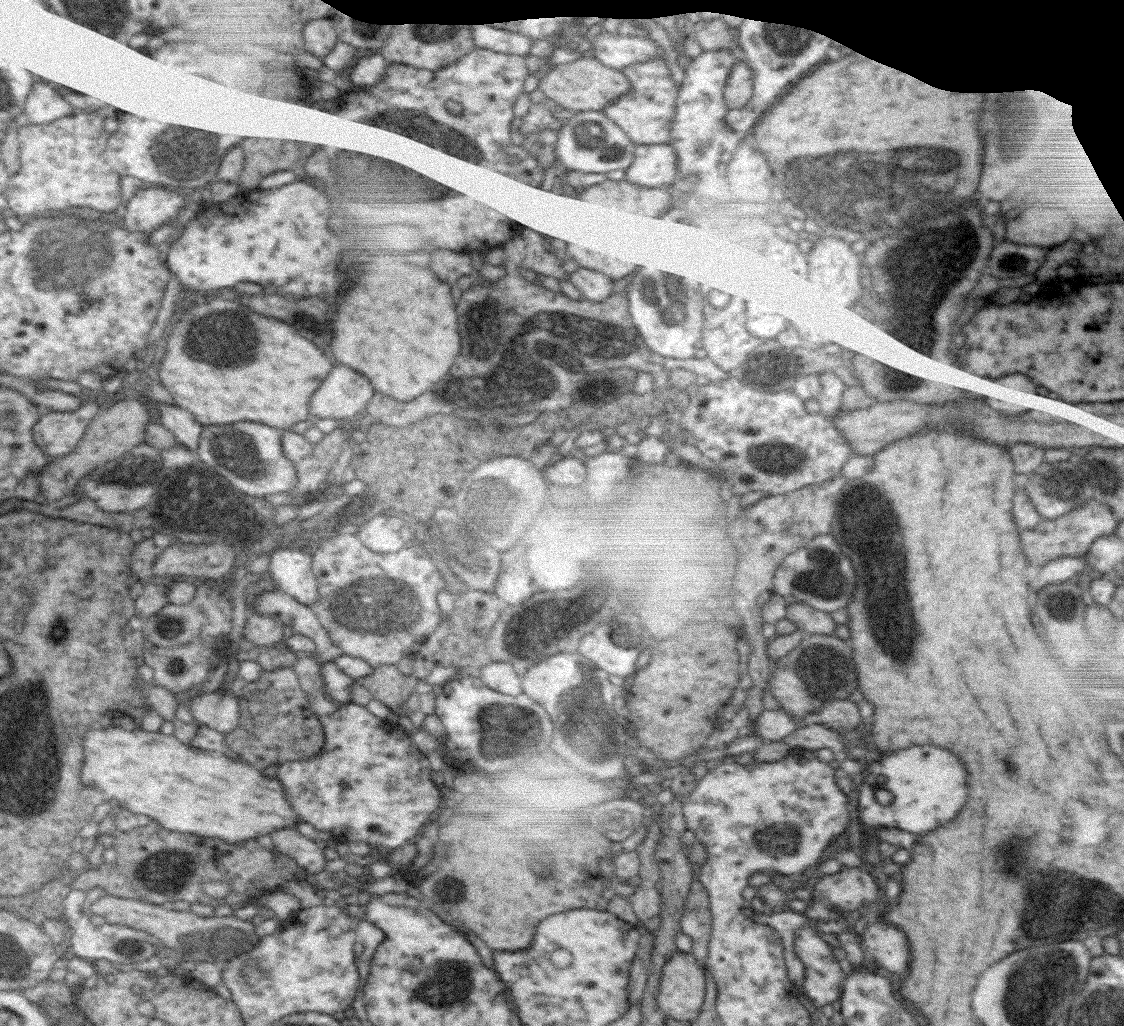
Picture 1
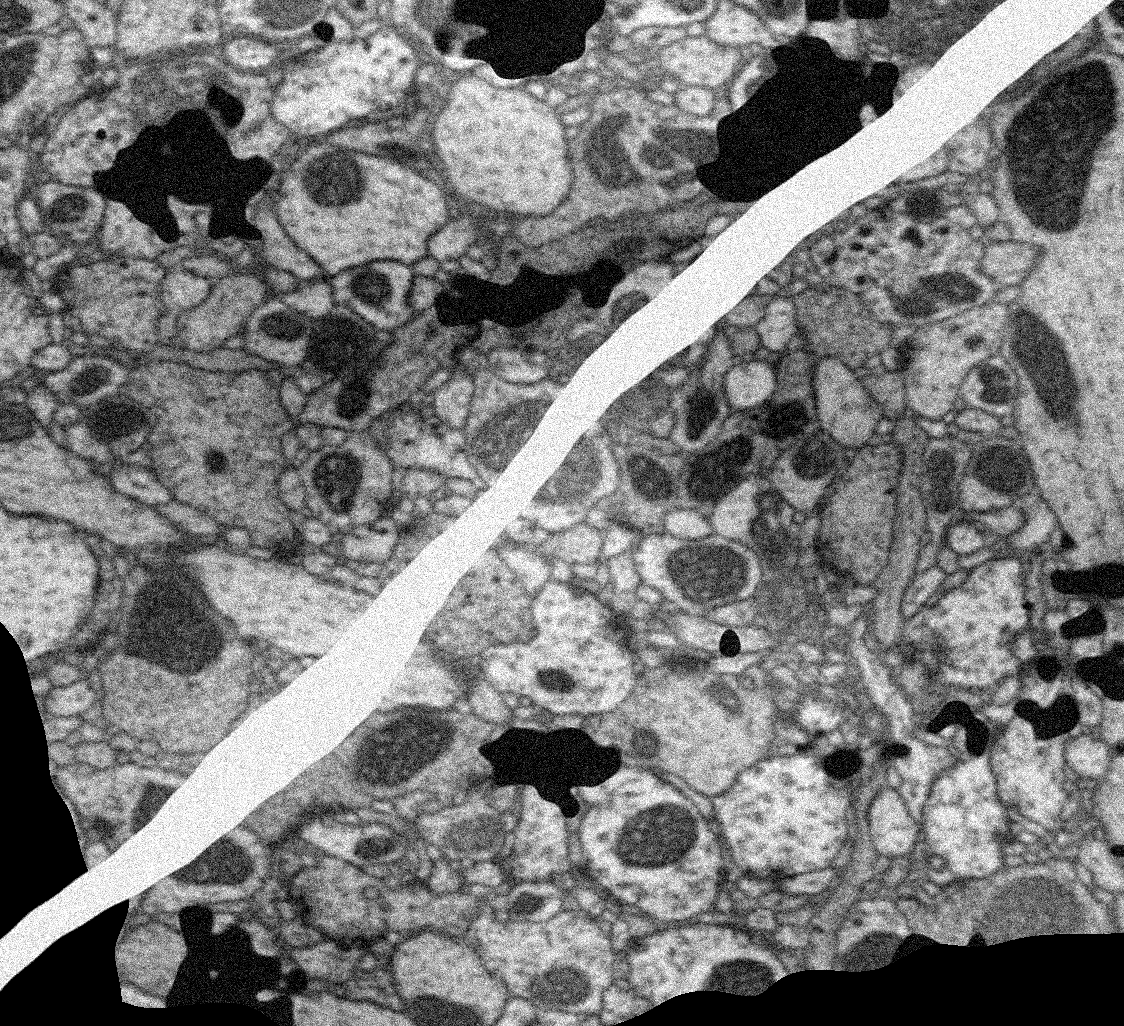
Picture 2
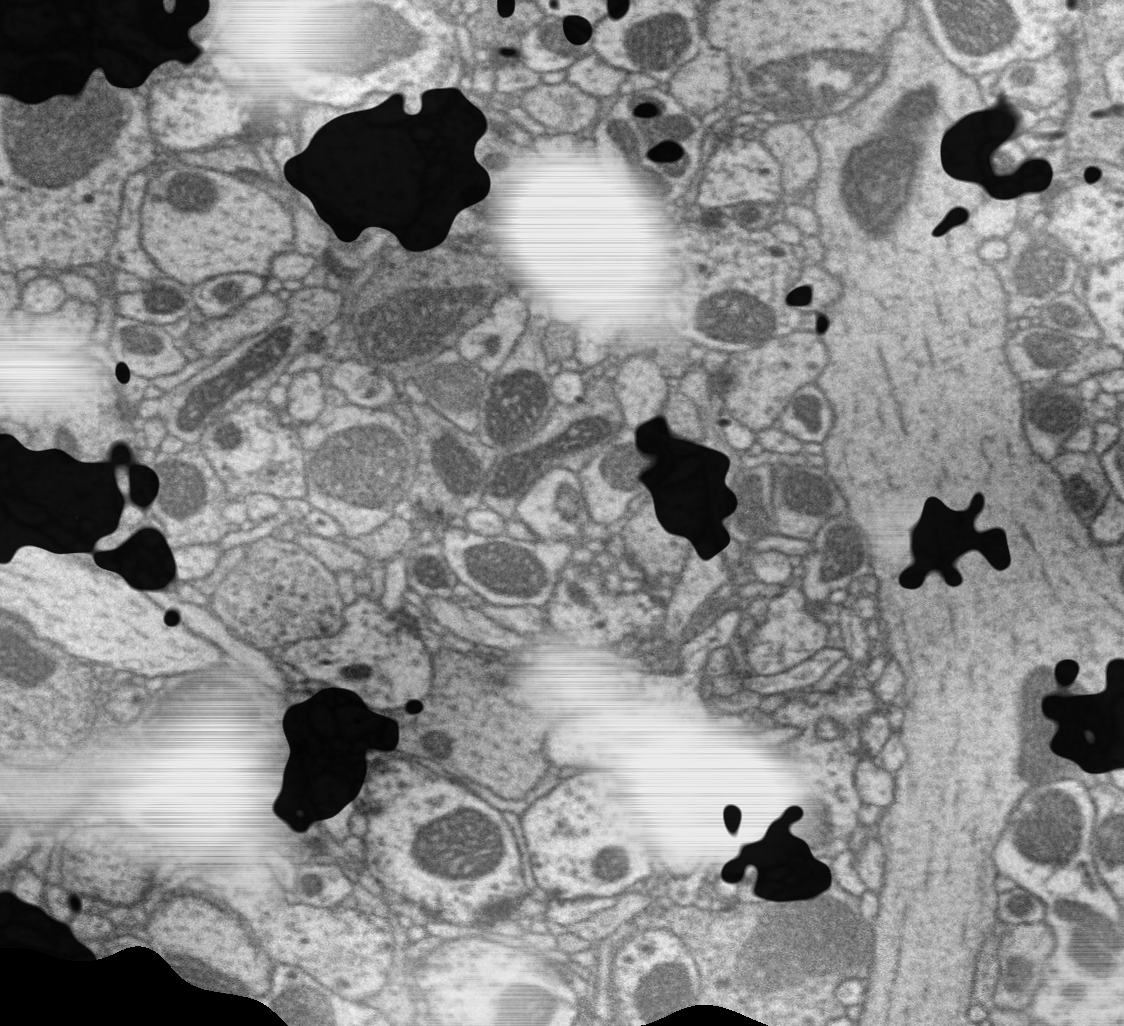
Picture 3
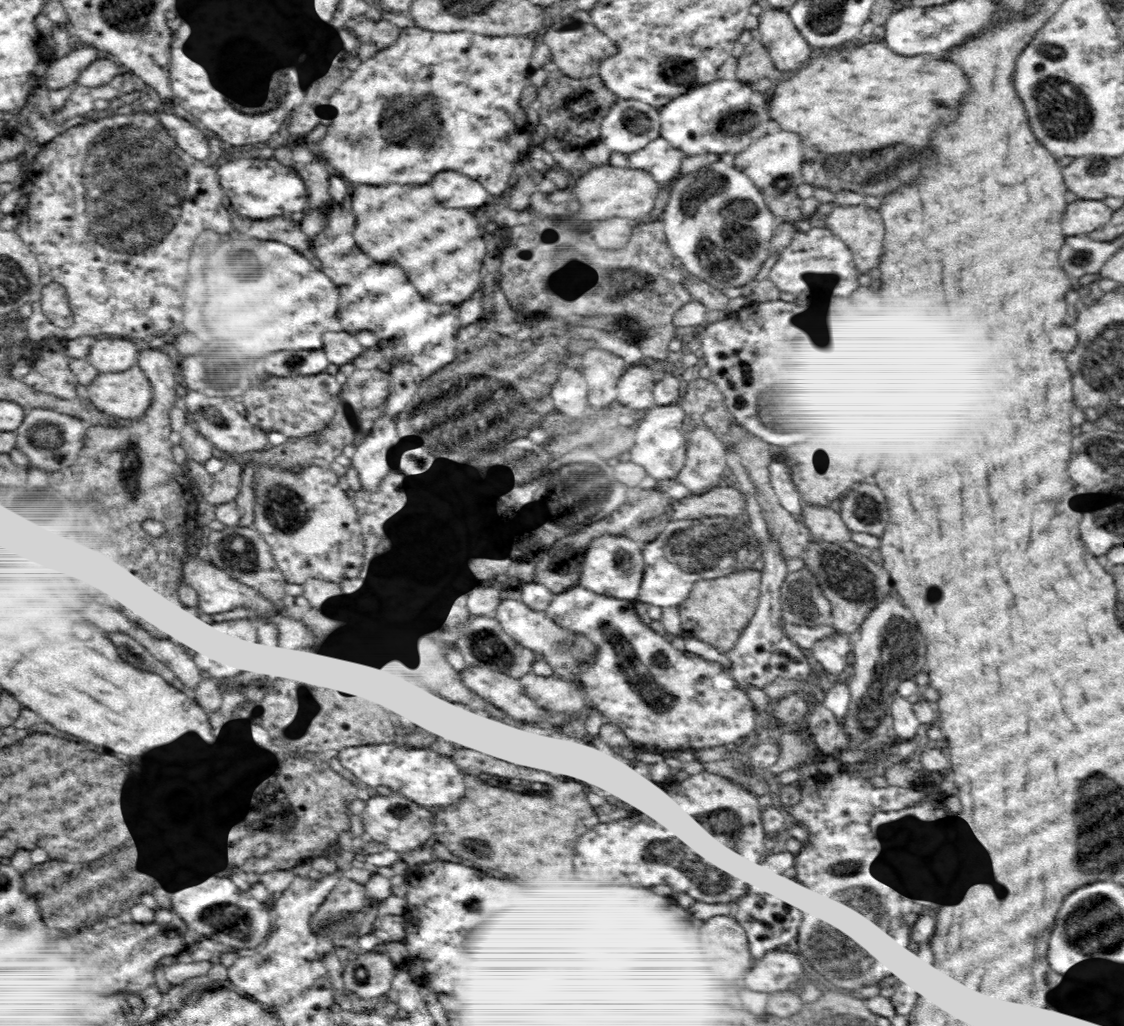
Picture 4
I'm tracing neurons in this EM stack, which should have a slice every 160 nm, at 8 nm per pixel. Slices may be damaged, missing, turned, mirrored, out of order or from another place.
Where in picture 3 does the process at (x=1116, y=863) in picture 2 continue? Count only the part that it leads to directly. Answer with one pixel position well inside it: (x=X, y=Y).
(x=871, y=868)

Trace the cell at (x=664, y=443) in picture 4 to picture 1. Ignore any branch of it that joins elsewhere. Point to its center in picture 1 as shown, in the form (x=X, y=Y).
(x=604, y=473)

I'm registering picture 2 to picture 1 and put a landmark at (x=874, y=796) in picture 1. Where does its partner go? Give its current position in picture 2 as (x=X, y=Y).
(x=1065, y=601)

